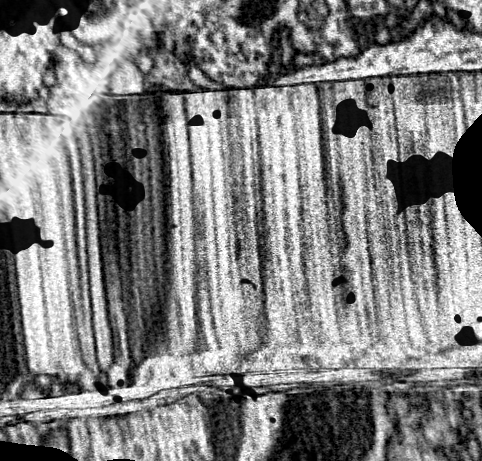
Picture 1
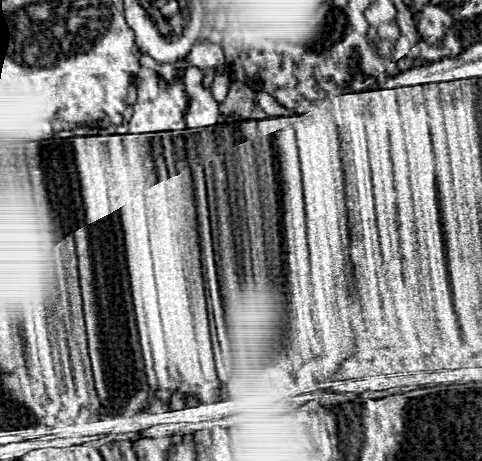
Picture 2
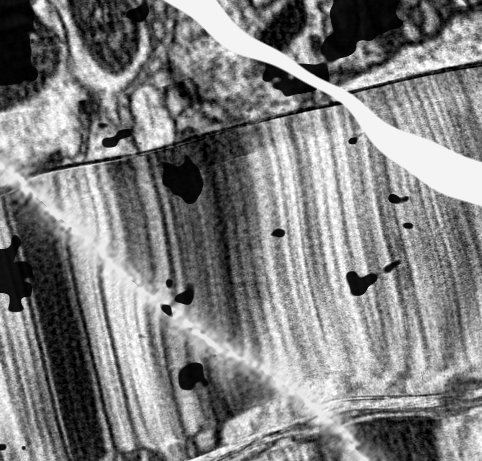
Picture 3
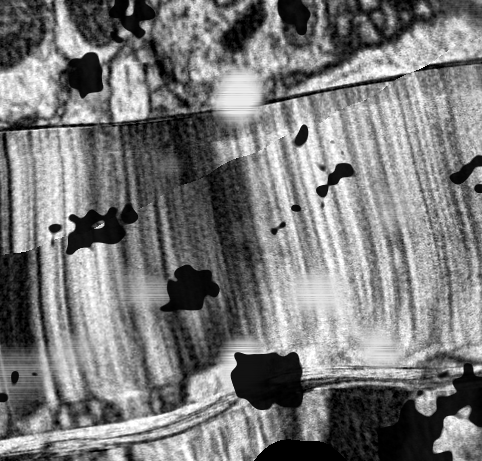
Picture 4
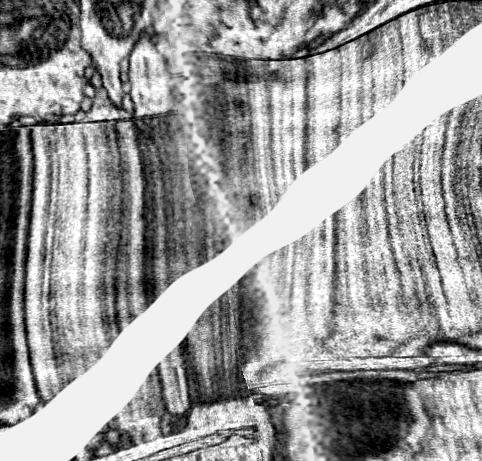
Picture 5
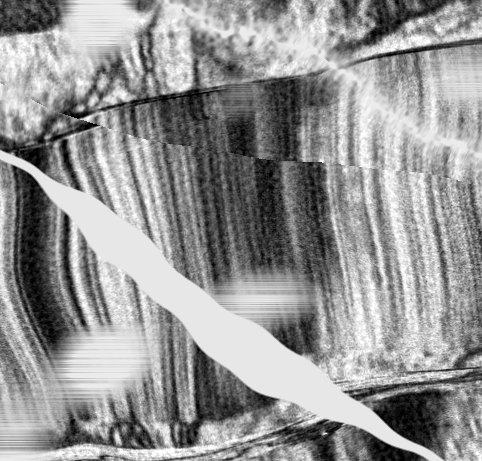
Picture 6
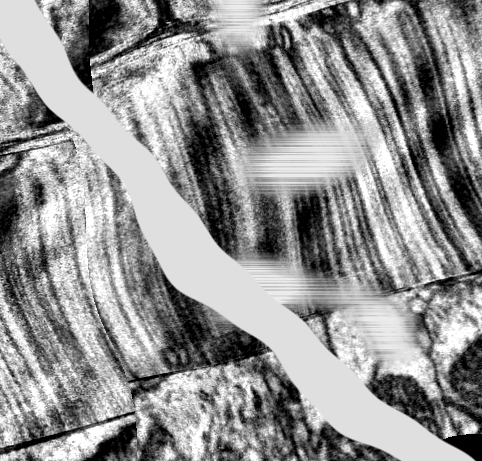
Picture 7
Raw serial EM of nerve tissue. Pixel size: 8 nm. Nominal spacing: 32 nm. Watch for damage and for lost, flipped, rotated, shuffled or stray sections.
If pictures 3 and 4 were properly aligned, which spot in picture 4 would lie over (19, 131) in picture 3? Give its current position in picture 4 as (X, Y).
(0, 92)

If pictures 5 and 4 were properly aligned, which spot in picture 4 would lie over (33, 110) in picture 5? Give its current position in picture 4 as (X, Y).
(6, 115)

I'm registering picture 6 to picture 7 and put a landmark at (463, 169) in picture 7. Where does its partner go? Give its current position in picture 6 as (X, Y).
(19, 268)

